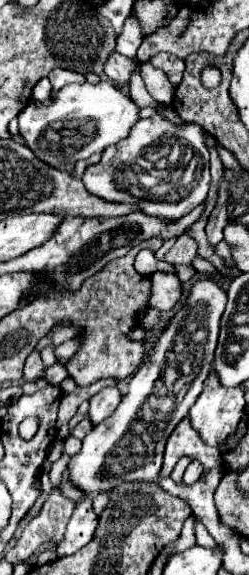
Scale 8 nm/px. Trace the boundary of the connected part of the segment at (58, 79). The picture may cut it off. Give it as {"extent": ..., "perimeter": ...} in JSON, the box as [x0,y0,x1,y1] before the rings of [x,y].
{"extent":[47,68,85,100],"perimeter":[[[53,68],[47,78],[51,80],[51,86],[53,86],[53,90],[51,90],[51,100],[57,98],[57,92],[59,92],[65,84],[71,84],[71,82],[79,82],[79,84],[81,84],[81,82],[85,82],[85,76],[83,76],[83,74],[77,74],[77,72],[73,72],[73,70],[63,70],[63,68]]]}

